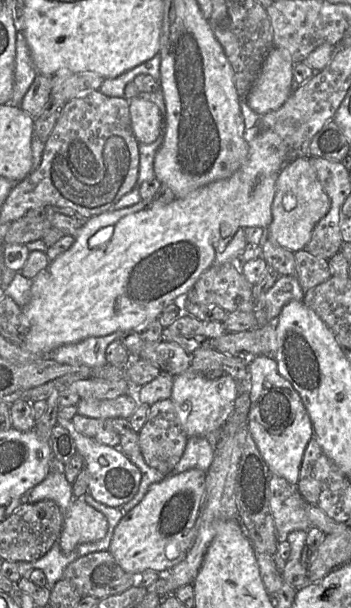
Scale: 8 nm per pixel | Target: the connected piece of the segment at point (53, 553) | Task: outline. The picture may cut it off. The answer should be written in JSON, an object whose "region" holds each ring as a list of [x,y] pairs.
{"region":[[[55,542],[51,549],[40,559],[32,562],[17,562],[18,572],[21,577],[29,578],[34,569],[40,569],[46,576],[46,586],[49,591],[57,581],[63,577],[64,570],[68,564],[77,557],[77,549],[68,553],[61,550],[59,542]]]}

